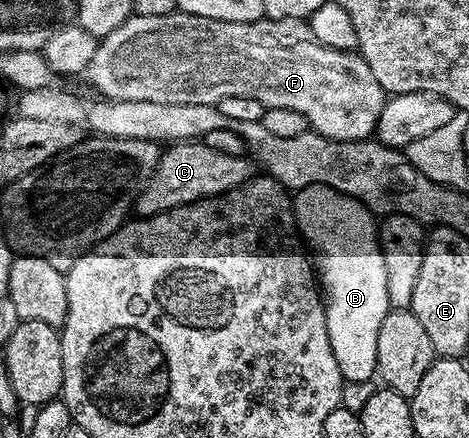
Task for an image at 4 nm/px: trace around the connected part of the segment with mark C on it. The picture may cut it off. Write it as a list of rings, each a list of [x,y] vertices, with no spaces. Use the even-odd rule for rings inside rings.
[[[201,140],[170,145],[157,161],[157,168],[145,189],[138,194],[136,213],[141,216],[163,214],[176,206],[187,206],[190,202],[200,202],[202,198],[211,198],[225,194],[228,190],[235,190],[249,181],[249,166],[251,167],[251,162],[248,157],[215,153]]]

